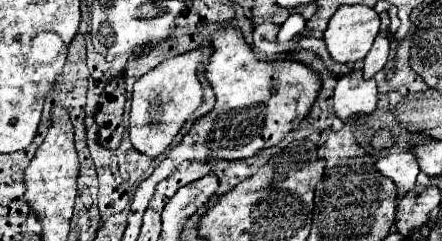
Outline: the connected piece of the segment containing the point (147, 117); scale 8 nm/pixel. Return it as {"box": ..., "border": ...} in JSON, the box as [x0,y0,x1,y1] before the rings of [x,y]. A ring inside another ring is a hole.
{"box":[130,49,204,157],"border":[[[192,49],[162,61],[136,81],[130,107],[130,141],[134,149],[158,157],[174,141],[188,117],[204,103],[204,89],[198,81],[200,61],[202,49]]]}

